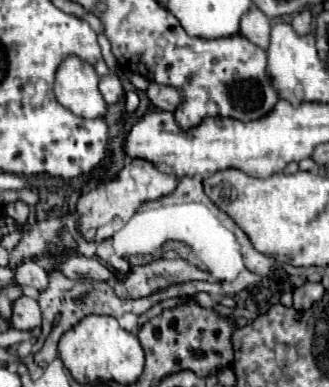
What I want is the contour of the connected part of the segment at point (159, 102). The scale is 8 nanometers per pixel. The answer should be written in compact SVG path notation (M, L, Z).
M152 81L146 89L148 99L152 101L154 107L162 109L162 111L174 111L180 103L182 103L182 95L168 85L158 85L156 81Z

